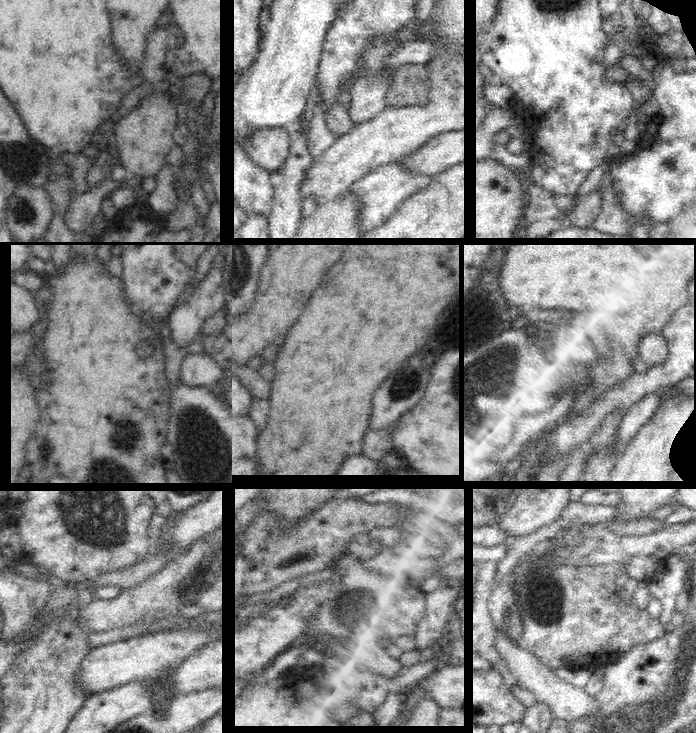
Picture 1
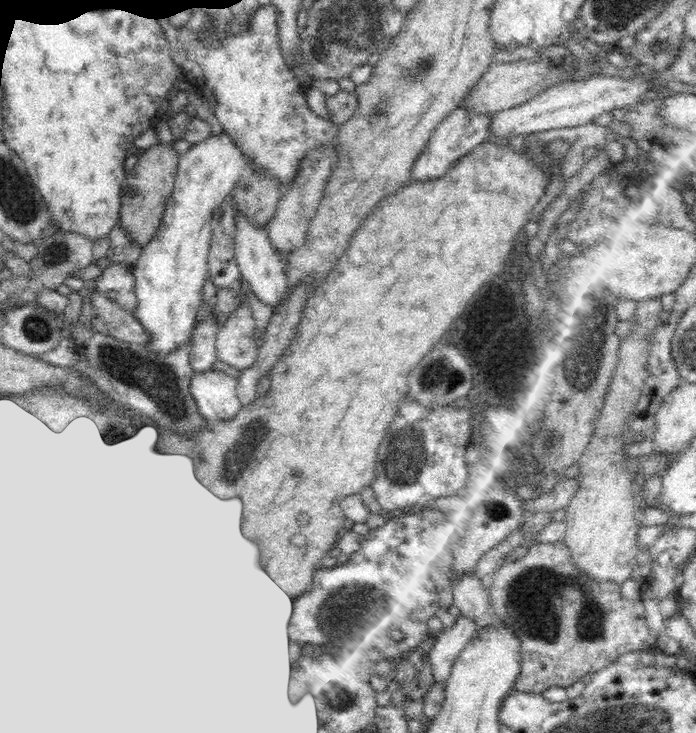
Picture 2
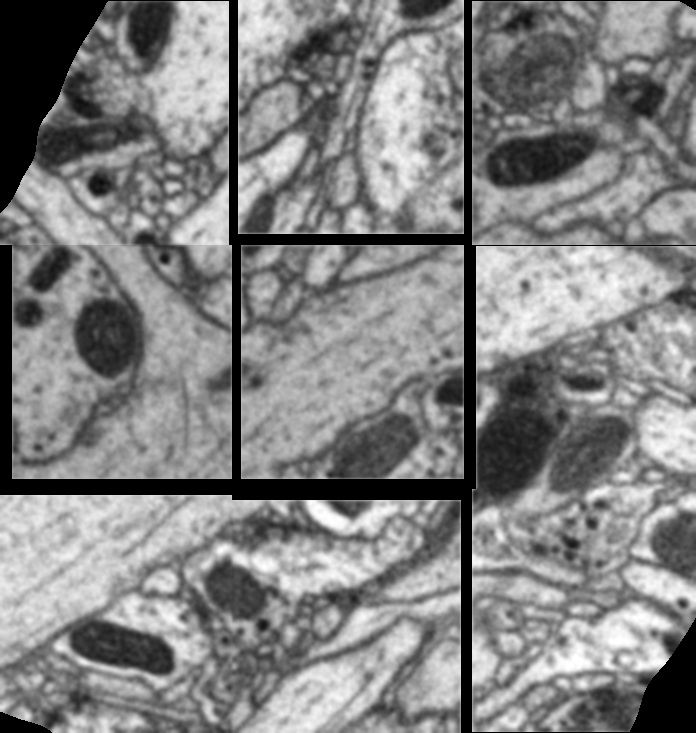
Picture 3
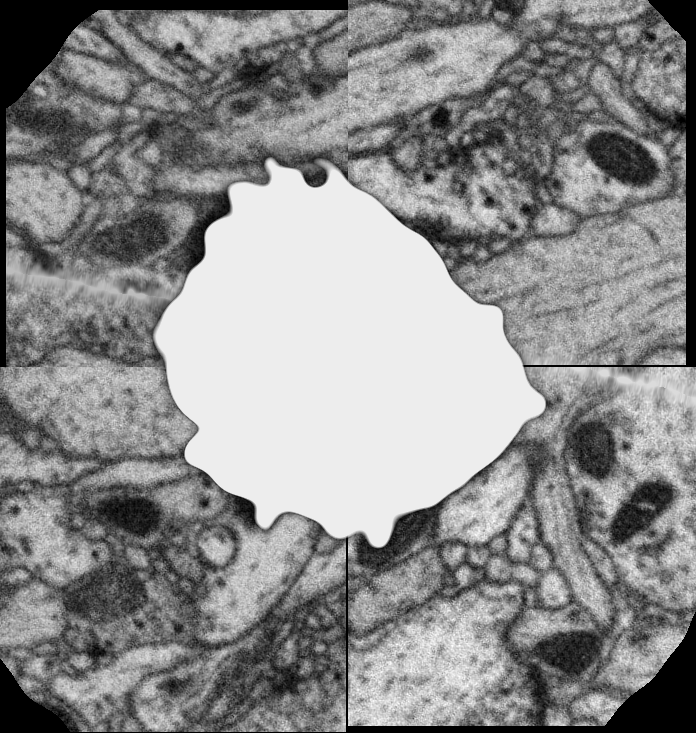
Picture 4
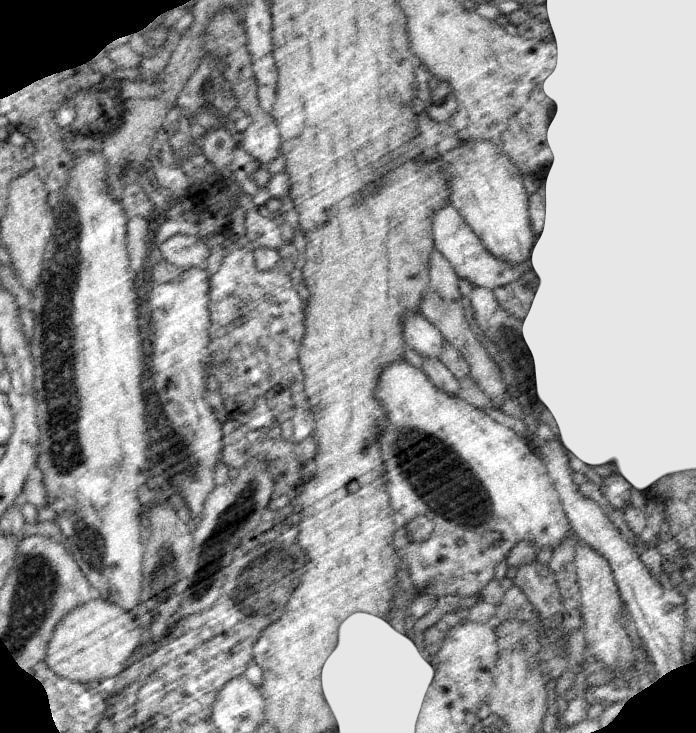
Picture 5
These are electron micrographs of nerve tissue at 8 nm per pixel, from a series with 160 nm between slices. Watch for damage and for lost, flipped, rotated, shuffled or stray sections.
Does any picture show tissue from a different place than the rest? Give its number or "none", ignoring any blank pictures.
none

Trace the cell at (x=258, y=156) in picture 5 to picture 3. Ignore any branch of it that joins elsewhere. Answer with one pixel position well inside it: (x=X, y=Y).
(x=163, y=581)

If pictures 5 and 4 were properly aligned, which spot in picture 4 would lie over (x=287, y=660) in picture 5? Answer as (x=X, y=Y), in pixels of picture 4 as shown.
(x=51, y=375)

